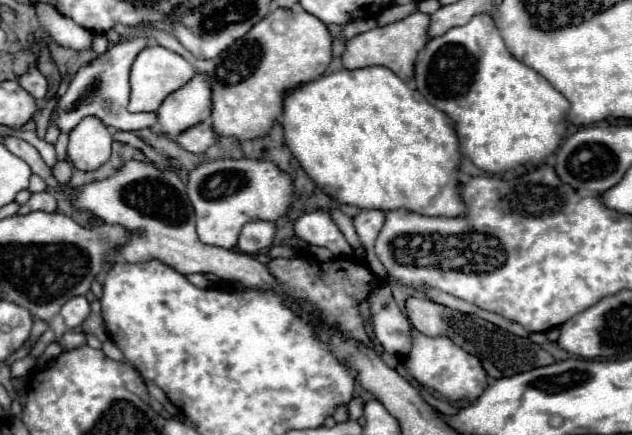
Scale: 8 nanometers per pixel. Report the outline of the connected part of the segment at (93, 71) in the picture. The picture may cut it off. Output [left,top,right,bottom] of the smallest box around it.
[56,38,156,132]

